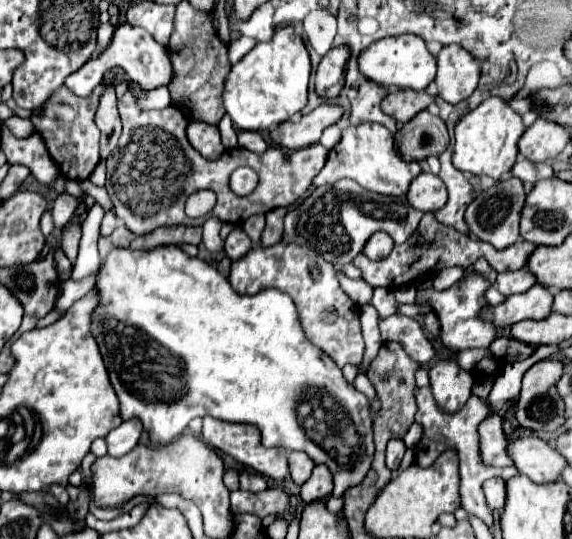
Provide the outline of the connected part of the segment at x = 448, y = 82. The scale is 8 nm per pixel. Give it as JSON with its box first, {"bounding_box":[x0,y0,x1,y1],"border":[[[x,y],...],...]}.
{"bounding_box":[435,44,479,104],"border":[[[457,44],[443,46],[437,56],[435,84],[439,96],[449,104],[467,100],[479,82],[479,66],[475,58]]]}

